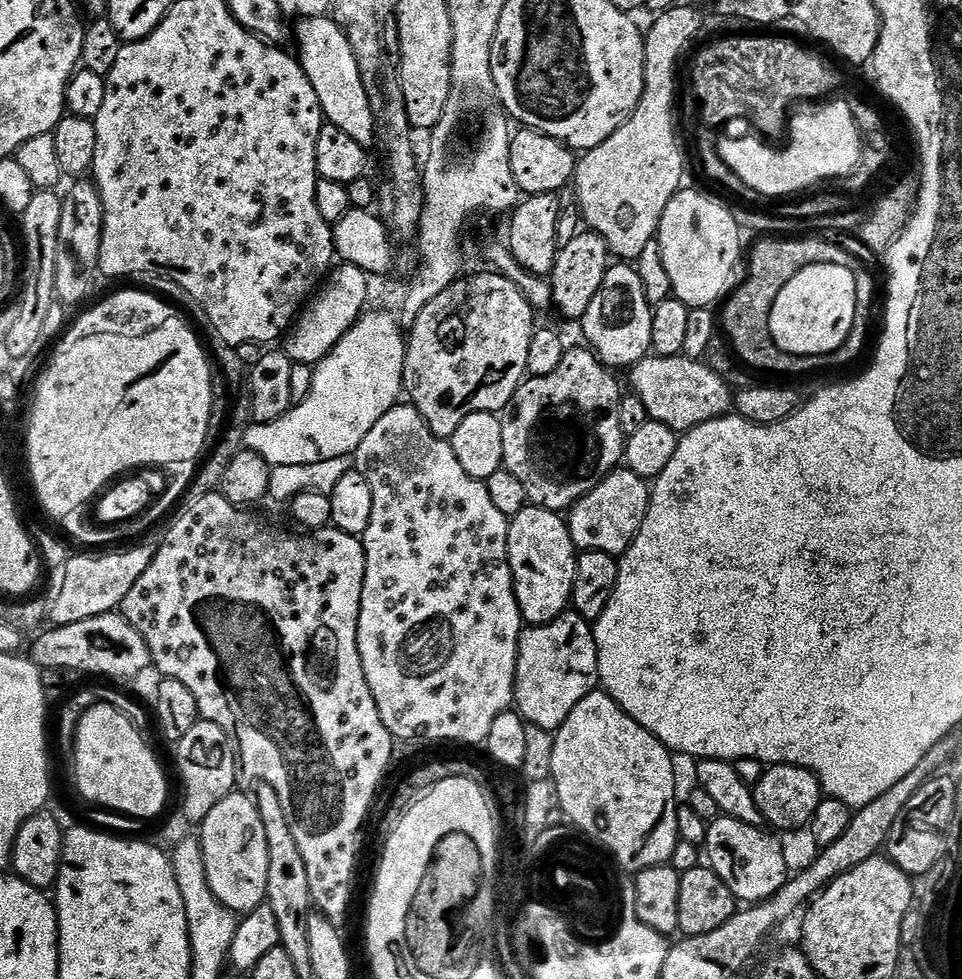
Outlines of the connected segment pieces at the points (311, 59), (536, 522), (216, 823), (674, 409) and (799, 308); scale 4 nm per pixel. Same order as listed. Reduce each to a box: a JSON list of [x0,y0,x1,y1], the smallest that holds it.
[[294,15,377,150],[508,506,578,625],[198,791,270,914],[630,354,734,434],[770,266,856,356]]

